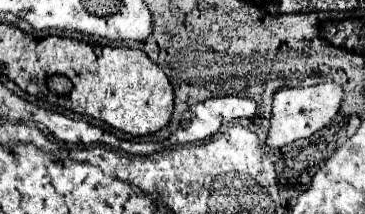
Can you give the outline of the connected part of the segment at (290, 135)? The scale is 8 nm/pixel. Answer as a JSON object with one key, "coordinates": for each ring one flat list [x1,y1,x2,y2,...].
{"coordinates":[[322,82,310,88,282,88,274,94,274,108,272,108,272,126,270,136,266,140,268,146,280,148,292,144,300,138,308,138,314,132,322,130,330,124,330,120,338,114,342,106,344,90,336,82]]}

